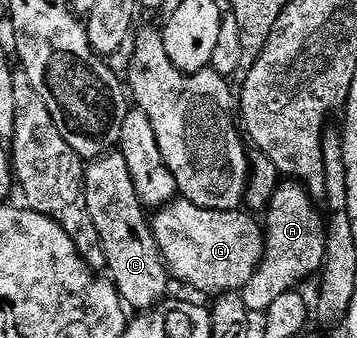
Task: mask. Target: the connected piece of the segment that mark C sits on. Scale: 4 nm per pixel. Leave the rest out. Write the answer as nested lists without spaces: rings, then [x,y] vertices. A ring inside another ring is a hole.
[[[122,153],[104,154],[85,167],[82,197],[88,216],[99,233],[108,277],[123,303],[134,312],[153,310],[167,297],[168,271],[154,239],[147,207],[143,206],[140,196],[136,196],[136,184],[132,184],[132,176],[128,173],[128,164]]]

